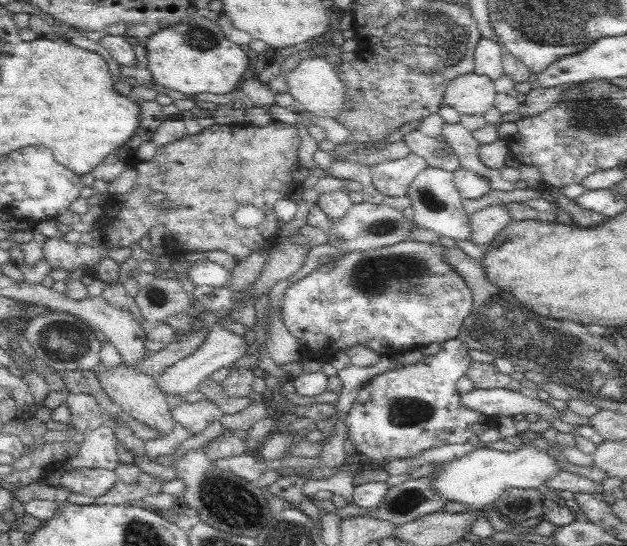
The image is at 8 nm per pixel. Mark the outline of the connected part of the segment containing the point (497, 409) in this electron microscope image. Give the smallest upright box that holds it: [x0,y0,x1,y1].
[461,388,574,434]

